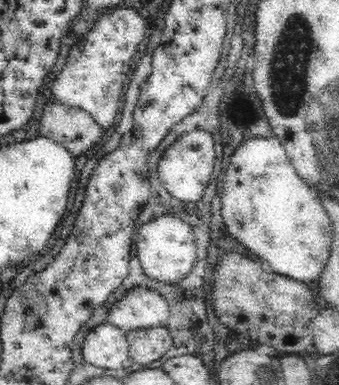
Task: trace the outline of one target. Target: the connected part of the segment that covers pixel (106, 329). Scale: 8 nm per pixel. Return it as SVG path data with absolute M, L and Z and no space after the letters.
M110 321L91 327L81 344L83 357L90 364L105 369L125 369L132 365L127 332Z

